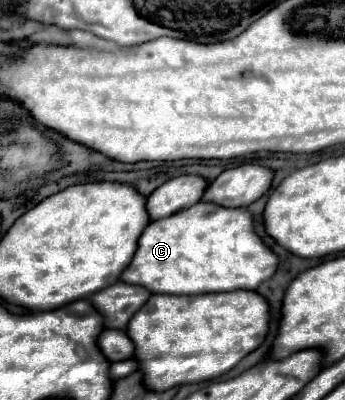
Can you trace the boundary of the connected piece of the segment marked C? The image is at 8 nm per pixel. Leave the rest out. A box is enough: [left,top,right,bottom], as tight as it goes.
[121,203,277,295]

